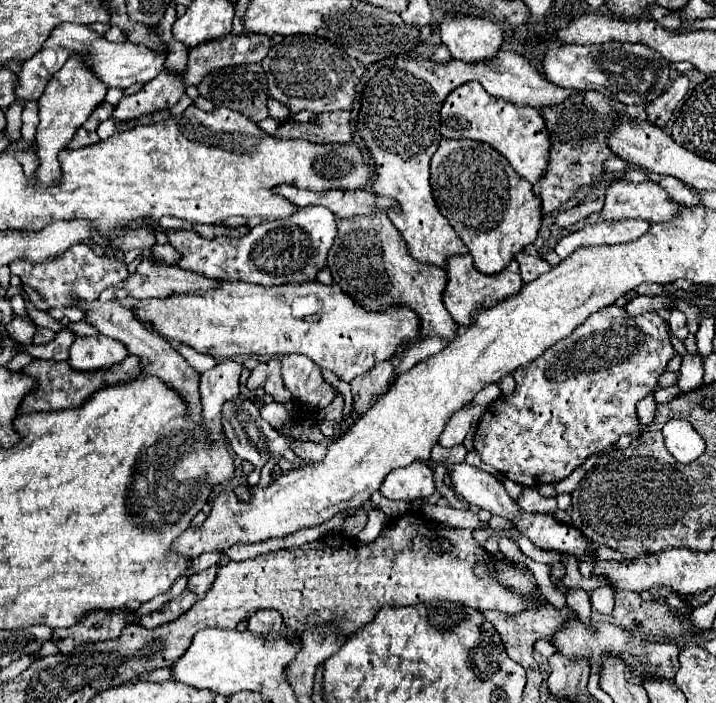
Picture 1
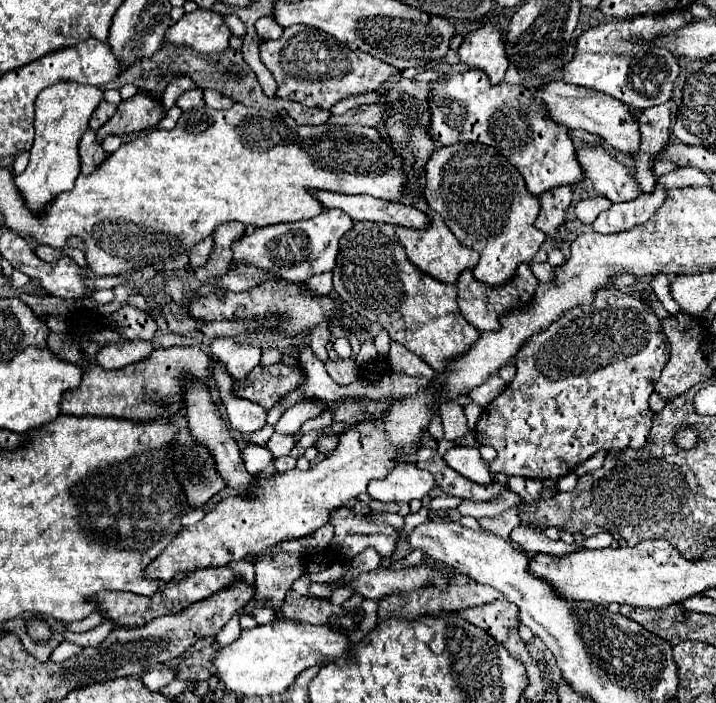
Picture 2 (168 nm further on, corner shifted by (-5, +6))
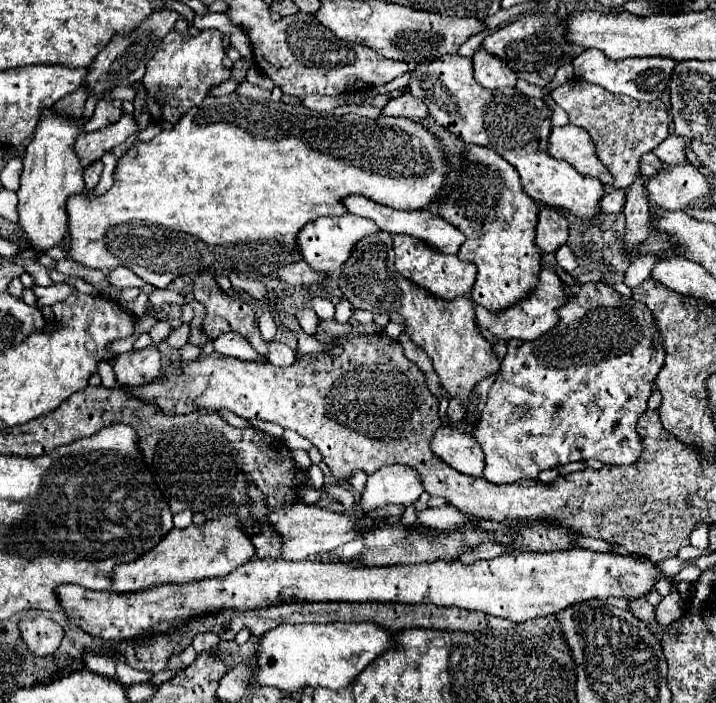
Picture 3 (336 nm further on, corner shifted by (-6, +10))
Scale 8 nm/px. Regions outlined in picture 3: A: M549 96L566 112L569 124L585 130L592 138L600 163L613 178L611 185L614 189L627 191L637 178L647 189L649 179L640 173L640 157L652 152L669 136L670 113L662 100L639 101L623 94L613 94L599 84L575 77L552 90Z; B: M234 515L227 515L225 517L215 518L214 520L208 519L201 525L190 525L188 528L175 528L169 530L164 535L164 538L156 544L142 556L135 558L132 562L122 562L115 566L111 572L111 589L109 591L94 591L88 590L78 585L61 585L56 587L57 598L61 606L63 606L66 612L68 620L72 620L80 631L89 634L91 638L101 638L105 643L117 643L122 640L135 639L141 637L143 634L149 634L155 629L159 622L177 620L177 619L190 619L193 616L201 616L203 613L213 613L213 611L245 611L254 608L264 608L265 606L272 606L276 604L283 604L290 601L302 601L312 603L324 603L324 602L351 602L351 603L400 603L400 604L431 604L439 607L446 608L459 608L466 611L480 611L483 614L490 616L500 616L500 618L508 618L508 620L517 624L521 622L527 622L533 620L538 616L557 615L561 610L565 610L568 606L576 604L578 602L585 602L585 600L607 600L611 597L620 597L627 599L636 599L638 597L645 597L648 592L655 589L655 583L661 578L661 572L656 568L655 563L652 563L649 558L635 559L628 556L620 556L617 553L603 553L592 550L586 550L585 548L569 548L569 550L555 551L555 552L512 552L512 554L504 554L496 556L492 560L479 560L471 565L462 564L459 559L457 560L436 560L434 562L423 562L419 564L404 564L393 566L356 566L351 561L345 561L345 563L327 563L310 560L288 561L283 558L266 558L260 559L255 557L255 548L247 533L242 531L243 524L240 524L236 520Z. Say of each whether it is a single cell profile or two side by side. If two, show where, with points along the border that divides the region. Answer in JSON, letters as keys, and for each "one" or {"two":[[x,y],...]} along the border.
{"A":"one","B":{"two":[[255,558],[222,576],[183,584],[153,585],[135,592],[108,591]]}}

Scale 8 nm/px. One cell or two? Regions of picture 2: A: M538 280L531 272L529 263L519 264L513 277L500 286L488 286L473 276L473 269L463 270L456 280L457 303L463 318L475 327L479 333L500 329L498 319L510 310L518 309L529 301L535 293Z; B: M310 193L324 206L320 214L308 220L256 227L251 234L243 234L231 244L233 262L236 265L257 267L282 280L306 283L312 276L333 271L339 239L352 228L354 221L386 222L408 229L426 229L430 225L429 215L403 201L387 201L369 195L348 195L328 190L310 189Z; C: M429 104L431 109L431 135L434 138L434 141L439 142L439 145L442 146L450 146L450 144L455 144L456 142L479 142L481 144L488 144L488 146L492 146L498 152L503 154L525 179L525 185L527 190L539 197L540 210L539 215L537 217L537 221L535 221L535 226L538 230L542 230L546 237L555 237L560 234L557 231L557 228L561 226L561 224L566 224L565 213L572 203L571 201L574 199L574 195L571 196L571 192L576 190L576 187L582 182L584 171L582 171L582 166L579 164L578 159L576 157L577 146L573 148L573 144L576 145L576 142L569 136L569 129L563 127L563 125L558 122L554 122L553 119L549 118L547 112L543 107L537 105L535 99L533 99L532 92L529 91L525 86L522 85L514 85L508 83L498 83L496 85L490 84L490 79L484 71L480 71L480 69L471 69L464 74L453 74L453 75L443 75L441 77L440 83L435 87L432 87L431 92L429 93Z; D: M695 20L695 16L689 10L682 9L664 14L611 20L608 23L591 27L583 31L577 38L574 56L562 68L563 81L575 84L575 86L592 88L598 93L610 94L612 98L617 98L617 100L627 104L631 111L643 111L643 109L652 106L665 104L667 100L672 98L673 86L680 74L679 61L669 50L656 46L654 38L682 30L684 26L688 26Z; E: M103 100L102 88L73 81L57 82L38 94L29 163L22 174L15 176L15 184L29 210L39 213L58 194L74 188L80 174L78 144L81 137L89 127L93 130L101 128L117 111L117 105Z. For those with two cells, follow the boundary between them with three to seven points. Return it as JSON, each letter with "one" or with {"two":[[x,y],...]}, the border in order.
{"A":"one","B":{"two":[[324,208],[338,207],[353,221]]},"C":{"two":[[575,187],[572,184],[557,185],[541,193],[539,196]]},"D":"one","E":{"two":[[102,100],[88,120],[90,126]]}}

